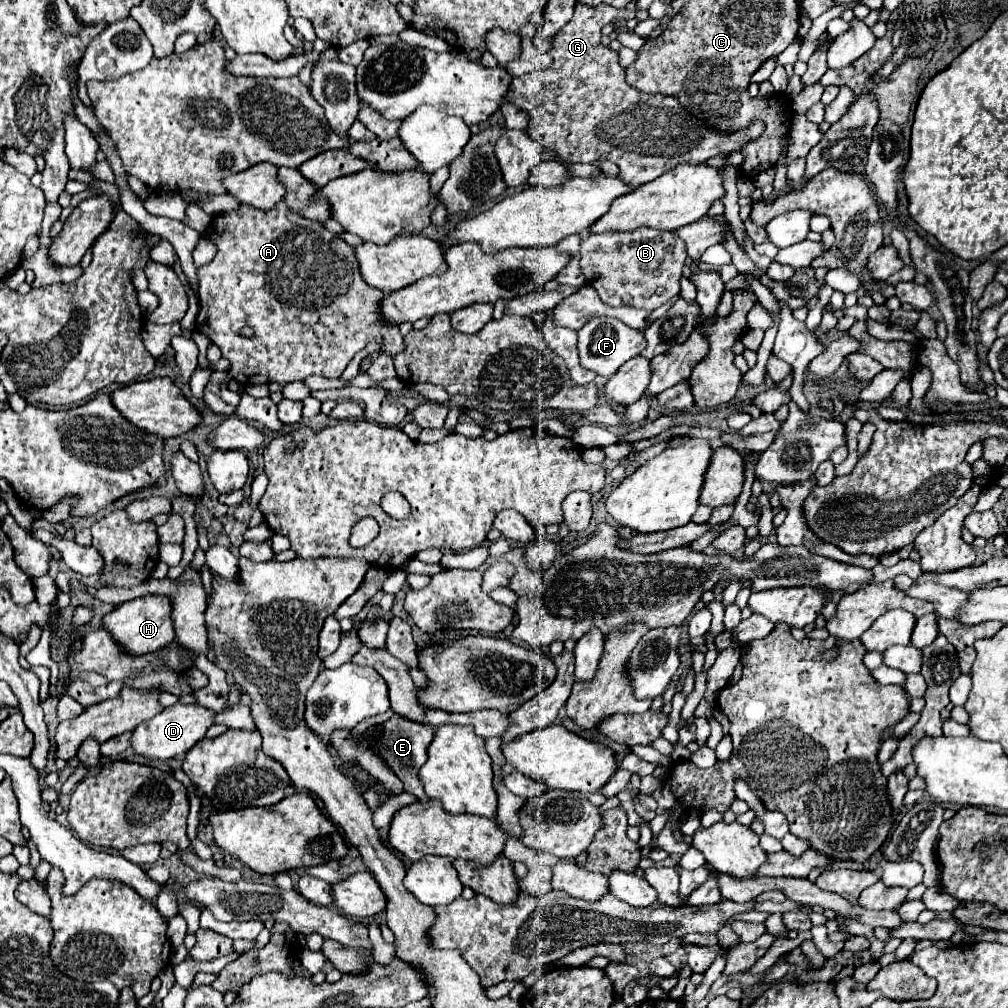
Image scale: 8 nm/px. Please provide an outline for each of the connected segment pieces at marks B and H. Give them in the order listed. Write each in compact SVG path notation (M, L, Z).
M637 228L633 232L587 234L581 242L581 272L607 306L633 306L657 310L679 294L679 278L685 264L685 244L675 232Z
M143 596L131 602L121 604L107 616L103 616L105 630L113 636L113 640L127 650L131 656L143 656L161 650L175 638L173 622L171 622L171 604L167 596Z

